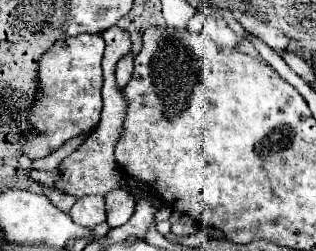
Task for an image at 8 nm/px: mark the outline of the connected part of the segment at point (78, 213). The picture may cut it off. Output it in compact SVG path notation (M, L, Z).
M83 196L72 207L74 223L82 227L92 227L106 219L104 213L104 198L102 196Z

